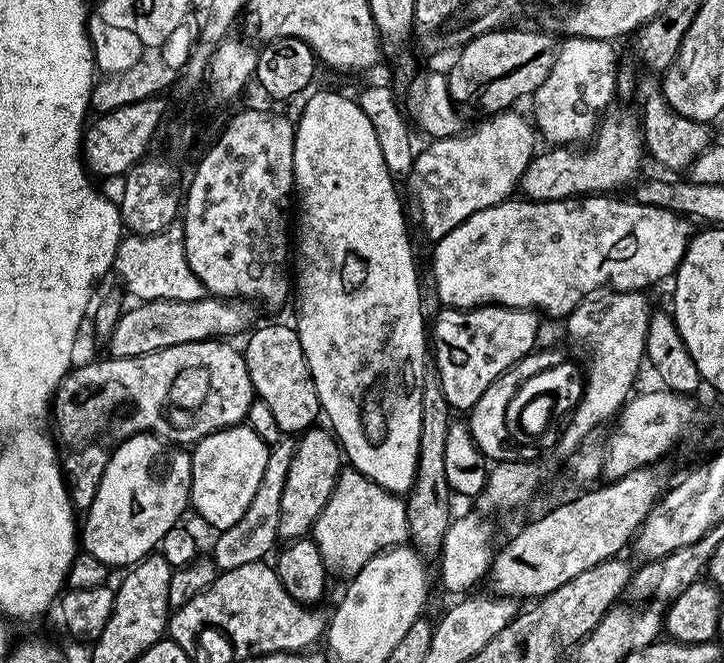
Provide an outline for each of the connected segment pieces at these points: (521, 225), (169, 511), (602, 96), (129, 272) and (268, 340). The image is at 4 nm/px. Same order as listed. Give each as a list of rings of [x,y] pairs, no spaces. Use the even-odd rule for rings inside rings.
[[[589,194],[587,196],[581,196],[579,198],[573,198],[571,200],[529,200],[527,198],[509,198],[503,200],[501,204],[495,204],[490,206],[486,210],[478,210],[478,214],[470,214],[470,218],[466,218],[466,222],[462,222],[458,226],[454,226],[454,230],[450,230],[450,234],[446,234],[441,240],[435,241],[434,247],[436,248],[432,252],[432,284],[436,287],[436,296],[441,301],[441,305],[449,308],[478,308],[485,304],[501,304],[504,308],[526,308],[529,310],[535,310],[537,313],[543,314],[545,317],[548,316],[560,316],[560,318],[567,318],[578,306],[578,302],[582,302],[582,298],[592,295],[597,290],[612,289],[618,292],[638,292],[641,290],[648,290],[651,284],[656,284],[659,280],[675,277],[676,267],[682,262],[682,258],[686,254],[688,249],[688,241],[693,235],[694,228],[691,228],[689,221],[685,217],[669,212],[666,208],[655,208],[652,204],[637,204],[635,199],[628,198],[628,200],[616,200],[620,198],[609,198],[604,194]]]
[[[151,434],[131,436],[111,449],[106,474],[94,496],[94,502],[86,510],[82,520],[82,548],[104,564],[115,566],[137,564],[144,557],[157,551],[160,539],[181,523],[180,515],[190,504],[192,495],[192,457],[183,447],[173,446],[167,440]]]
[[[581,36],[567,37],[561,41],[557,49],[554,66],[550,74],[538,90],[533,92],[530,103],[532,103],[532,121],[539,137],[546,144],[553,147],[578,146],[587,143],[598,130],[598,116],[596,112],[606,107],[611,100],[614,100],[616,90],[616,65],[615,45],[611,41],[596,39],[584,39]]]
[[[177,222],[154,236],[138,236],[128,234],[123,237],[116,251],[114,265],[115,275],[120,275],[122,283],[128,287],[137,301],[177,300],[178,302],[194,302],[205,299],[206,293],[202,282],[190,270],[190,262],[186,262],[186,246],[184,245],[184,225]]]
[[[262,324],[247,337],[248,345],[243,345],[242,348],[248,371],[247,383],[250,388],[252,384],[251,391],[262,403],[270,406],[270,414],[274,414],[274,422],[278,422],[281,433],[303,434],[317,423],[316,415],[319,417],[322,409],[310,366],[306,362],[306,354],[302,350],[302,342],[295,327]]]

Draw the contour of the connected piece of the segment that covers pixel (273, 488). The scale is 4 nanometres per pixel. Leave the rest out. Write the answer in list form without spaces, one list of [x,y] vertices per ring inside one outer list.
[[[287,442],[271,447],[266,462],[266,474],[262,474],[262,482],[258,486],[258,494],[254,494],[254,502],[246,506],[246,514],[242,514],[242,518],[234,526],[223,529],[217,535],[220,537],[210,552],[211,559],[216,561],[217,569],[234,572],[248,564],[259,564],[267,557],[264,555],[278,544],[278,510],[282,510],[282,486],[290,470],[293,451],[293,445],[288,445]]]

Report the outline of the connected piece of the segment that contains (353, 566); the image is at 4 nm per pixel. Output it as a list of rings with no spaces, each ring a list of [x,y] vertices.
[[[341,471],[334,494],[330,494],[330,502],[326,502],[322,514],[318,514],[318,522],[314,522],[310,536],[316,541],[329,573],[341,572],[344,578],[354,577],[370,558],[389,548],[399,548],[409,539],[406,503],[397,493],[386,491],[360,472]]]

